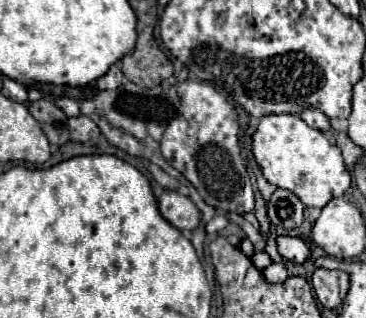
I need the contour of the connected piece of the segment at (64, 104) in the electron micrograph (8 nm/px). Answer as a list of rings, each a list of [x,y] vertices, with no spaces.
[[[61,97],[55,101],[55,105],[67,115],[67,117],[75,117],[79,115],[79,101],[71,99],[71,97]]]

